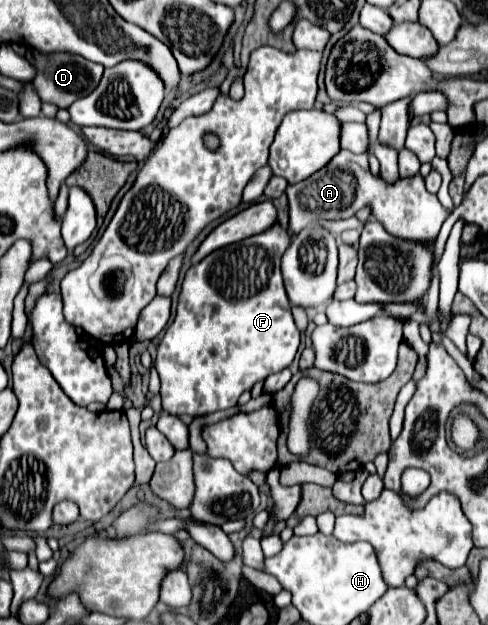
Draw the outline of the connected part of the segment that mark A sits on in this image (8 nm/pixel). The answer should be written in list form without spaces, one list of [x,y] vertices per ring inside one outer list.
[[[341,150],[325,168],[311,178],[287,188],[289,198],[289,228],[295,232],[303,228],[321,226],[323,220],[345,220],[355,216],[365,204],[371,206],[371,214],[385,226],[385,230],[397,238],[431,242],[437,238],[441,224],[447,220],[449,210],[439,198],[425,188],[425,180],[417,174],[413,178],[385,184],[379,176],[369,172],[367,154],[353,154]]]

